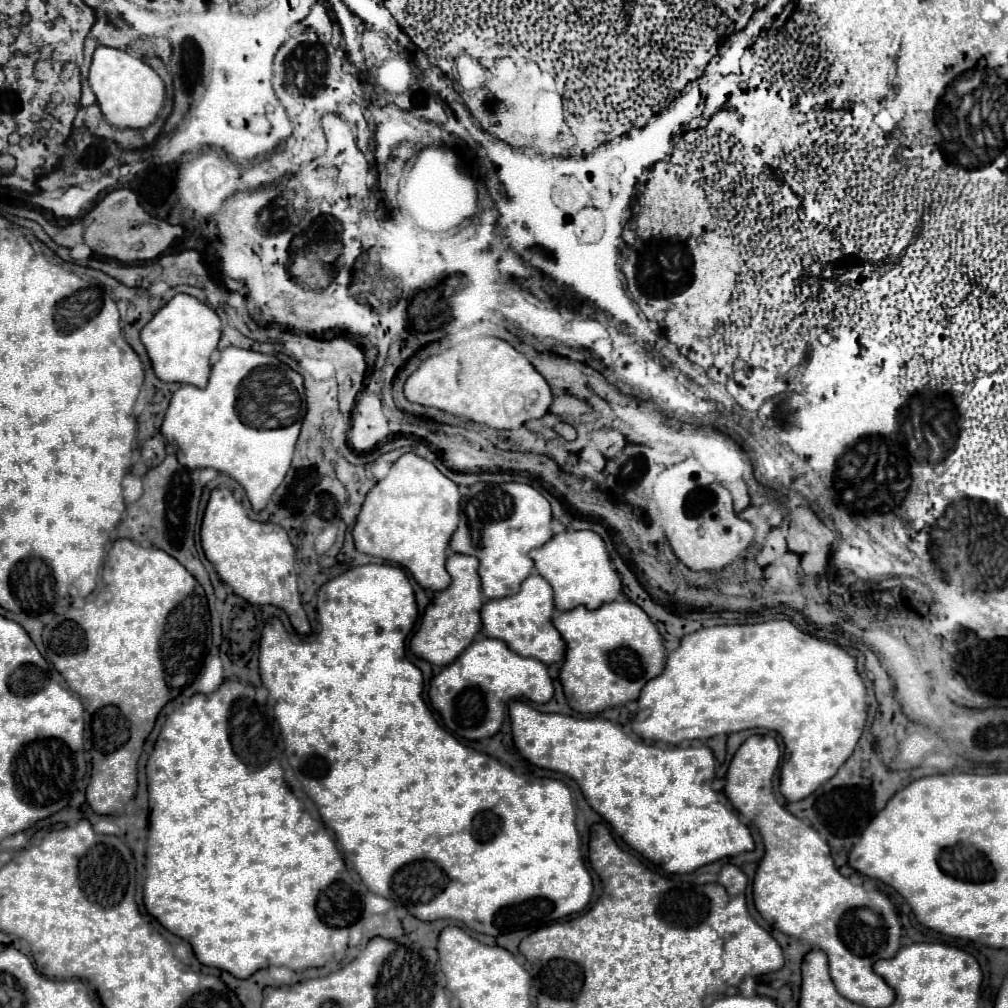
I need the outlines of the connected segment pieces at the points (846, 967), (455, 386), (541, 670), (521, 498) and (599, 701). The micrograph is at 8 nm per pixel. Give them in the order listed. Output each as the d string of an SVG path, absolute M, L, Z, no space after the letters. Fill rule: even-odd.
M751 735L737 749L727 769L725 795L741 815L745 815L751 823L755 823L765 843L765 855L753 879L755 909L775 929L783 931L785 935L805 939L809 945L825 951L829 959L831 979L843 997L865 1007L889 1007L893 1003L895 993L879 975L875 975L873 963L883 957L893 957L899 951L901 925L897 919L897 909L894 903L891 903L885 894L876 888L878 887L876 880L857 872L849 877L843 877L835 869L829 853L829 845L819 837L819 833L809 823L797 819L777 803L771 787L773 787L773 775L777 771L779 759L781 759L781 751L773 737Z
M497 337L469 339L425 359L405 381L405 397L493 429L519 429L529 419L541 419L553 401L547 381L519 351Z
M479 637L453 663L445 665L429 683L429 703L439 713L441 723L455 737L479 741L501 729L505 707L511 699L547 703L553 697L553 683L547 667L529 657L513 653L503 641Z
M511 481L511 483L475 483L467 491L467 497L463 503L463 515L461 515L457 531L451 537L449 547L455 553L473 555L479 559L481 591L487 599L509 597L509 595L517 593L521 581L533 569L529 551L545 545L553 537L549 525L551 525L551 505L535 487L525 485L525 483L515 483L515 481Z
M627 599L605 603L593 611L585 607L575 607L571 611L557 613L553 617L553 625L561 633L561 639L567 645L563 655L563 665L559 671L559 681L563 685L563 693L571 709L579 713L601 713L609 707L635 701L645 681L657 677L665 667L665 647L661 635L657 633L657 627L649 621L647 613L641 607L633 605Z

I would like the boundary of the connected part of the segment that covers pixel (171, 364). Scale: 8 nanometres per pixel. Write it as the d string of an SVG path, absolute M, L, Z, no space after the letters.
M179 293L163 305L153 319L141 329L141 343L147 349L153 371L161 381L189 383L205 387L209 379L209 357L217 349L221 337L221 319L199 299Z

